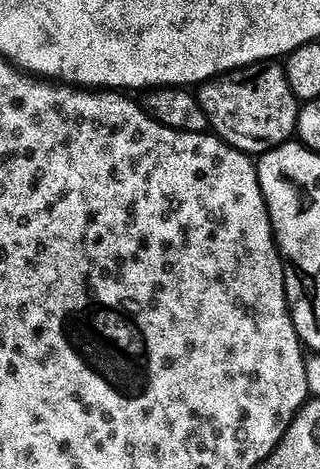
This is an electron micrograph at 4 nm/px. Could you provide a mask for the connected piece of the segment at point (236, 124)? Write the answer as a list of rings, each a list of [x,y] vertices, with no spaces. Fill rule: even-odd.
[[[278,60],[219,74],[201,83],[196,97],[204,116],[208,116],[210,130],[241,154],[264,155],[291,141],[298,129],[300,103],[288,84],[285,65]]]

